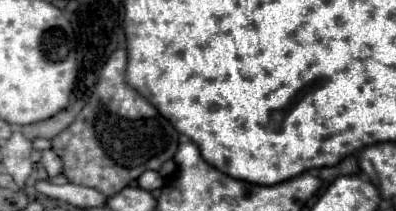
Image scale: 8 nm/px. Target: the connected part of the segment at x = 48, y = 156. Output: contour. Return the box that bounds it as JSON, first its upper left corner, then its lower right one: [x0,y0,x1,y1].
[41,149,63,177]

